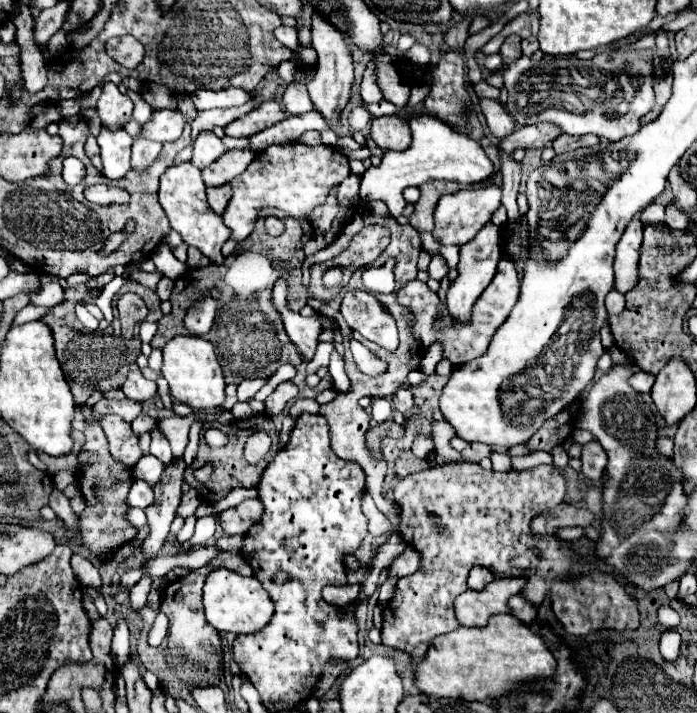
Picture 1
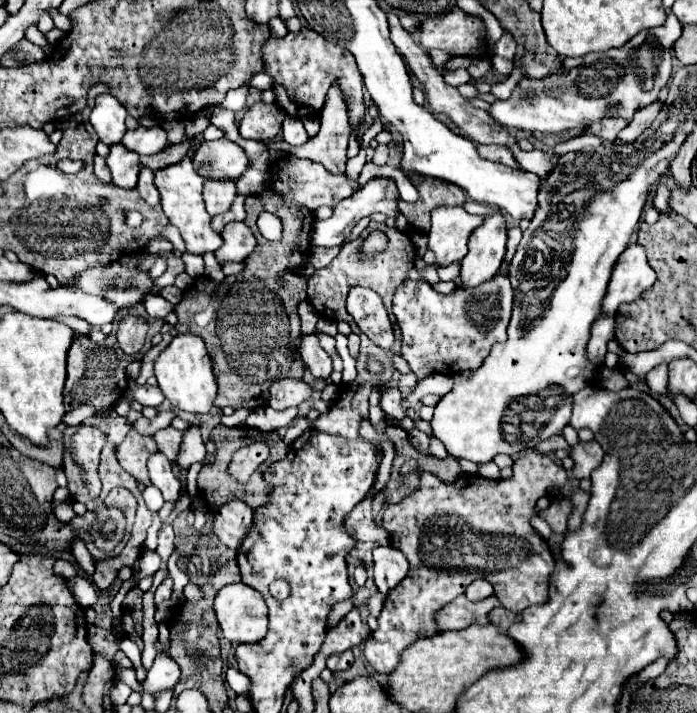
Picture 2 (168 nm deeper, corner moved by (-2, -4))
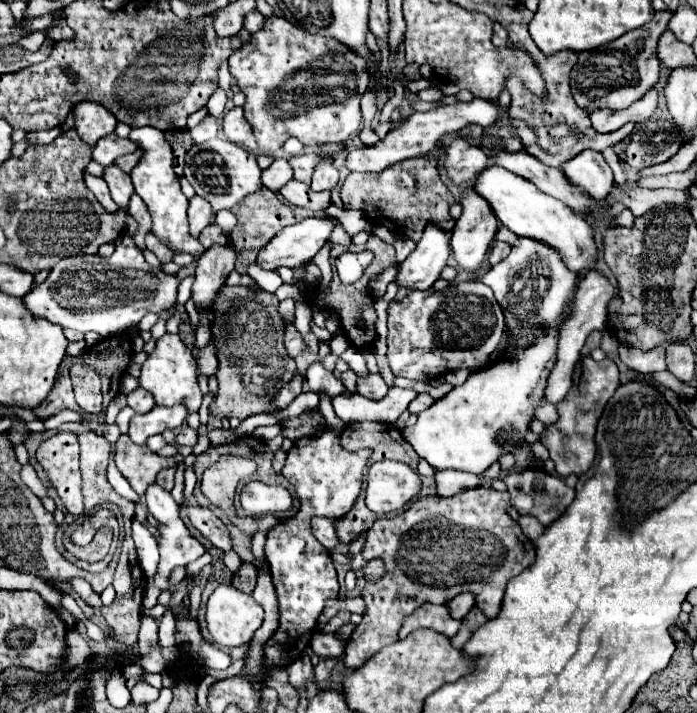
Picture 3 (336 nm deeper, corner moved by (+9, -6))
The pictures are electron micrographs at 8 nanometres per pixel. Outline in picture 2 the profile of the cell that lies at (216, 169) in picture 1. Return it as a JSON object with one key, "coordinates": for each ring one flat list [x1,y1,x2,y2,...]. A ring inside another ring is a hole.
{"coordinates":[[215,179,205,181,203,197,205,197,205,205,207,205,209,215,225,213,231,207,231,203,233,203,235,193,237,193,235,183,219,183]]}

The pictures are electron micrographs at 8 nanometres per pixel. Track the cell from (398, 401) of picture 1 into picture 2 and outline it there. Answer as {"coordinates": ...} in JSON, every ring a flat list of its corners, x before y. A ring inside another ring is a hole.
{"coordinates":[[391,387,391,389,385,389,383,395,381,395,381,409,393,417,393,419,405,419,407,417,407,411,403,409,403,395,399,389]]}

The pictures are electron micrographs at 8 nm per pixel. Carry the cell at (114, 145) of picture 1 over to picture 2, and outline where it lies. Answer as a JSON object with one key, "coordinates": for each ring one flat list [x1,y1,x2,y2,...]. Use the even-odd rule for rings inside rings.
{"coordinates":[[121,143,111,145,109,147,109,155,107,155,107,165,111,169,113,175,113,183,117,187,123,189,131,189,137,185,137,173,139,173,139,155,135,155,133,151,127,151,127,147,123,147]]}

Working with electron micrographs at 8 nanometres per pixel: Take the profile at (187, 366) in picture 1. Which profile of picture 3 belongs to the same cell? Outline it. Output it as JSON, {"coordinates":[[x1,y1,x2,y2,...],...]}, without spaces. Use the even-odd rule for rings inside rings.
{"coordinates":[[166,333,156,341,154,351,148,355,148,359,142,365,142,373,138,381,140,381,140,387,152,393,152,397,156,399,156,405,184,403,188,405,190,411,198,411,202,405,202,393,196,379,196,359,178,335]]}

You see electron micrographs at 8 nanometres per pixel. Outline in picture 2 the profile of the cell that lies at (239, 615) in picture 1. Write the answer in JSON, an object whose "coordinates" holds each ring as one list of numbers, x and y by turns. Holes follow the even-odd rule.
{"coordinates":[[245,583,223,587,217,593,213,607,225,639,235,643,255,643,267,635,267,605,259,591]]}

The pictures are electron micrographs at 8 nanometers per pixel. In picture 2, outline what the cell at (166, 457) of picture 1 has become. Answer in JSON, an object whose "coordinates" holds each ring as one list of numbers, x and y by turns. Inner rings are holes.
{"coordinates":[[157,451,157,455,151,455,147,467,149,467,151,483,161,489,165,501,175,501,181,489,181,481,173,473,173,463,161,451]]}

